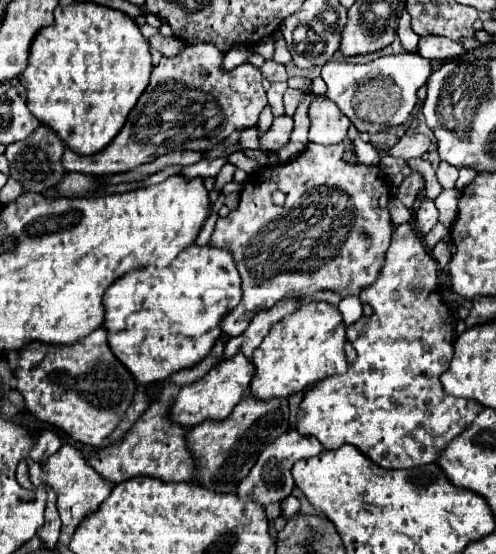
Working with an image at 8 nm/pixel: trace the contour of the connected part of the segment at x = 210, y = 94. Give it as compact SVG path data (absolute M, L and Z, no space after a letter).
M206 43L188 45L176 57L162 57L152 69L150 85L140 95L112 143L94 155L78 155L64 147L62 167L76 173L108 177L136 169L138 165L150 163L158 155L170 151L210 151L232 131L256 125L260 111L266 107L266 91L262 87L260 69L244 63L232 71L226 71L222 61L224 53Z

